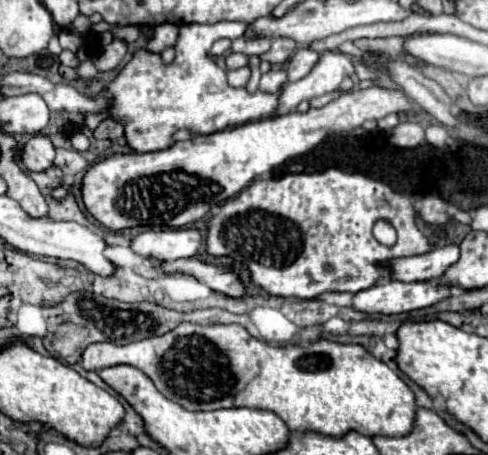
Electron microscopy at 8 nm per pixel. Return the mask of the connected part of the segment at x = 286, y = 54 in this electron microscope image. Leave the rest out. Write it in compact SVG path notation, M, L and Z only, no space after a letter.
M274 39L270 51L260 55L260 59L268 61L272 65L282 65L292 57L294 51L296 51L296 43L292 39Z

